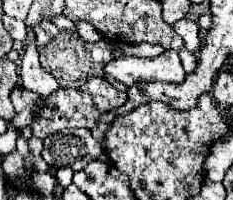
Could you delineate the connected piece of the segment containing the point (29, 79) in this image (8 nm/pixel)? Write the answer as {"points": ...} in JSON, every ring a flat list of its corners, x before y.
{"points":[[36,44,26,46,26,50,22,54,20,68,22,68,22,74,20,74,22,86,26,90,30,90,38,96,50,96,60,88,60,84,54,80,54,76,50,76,46,70,42,70,40,60,38,60]]}

